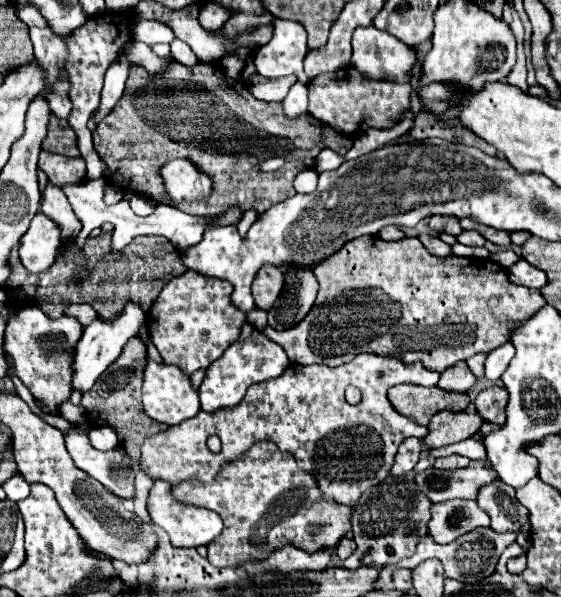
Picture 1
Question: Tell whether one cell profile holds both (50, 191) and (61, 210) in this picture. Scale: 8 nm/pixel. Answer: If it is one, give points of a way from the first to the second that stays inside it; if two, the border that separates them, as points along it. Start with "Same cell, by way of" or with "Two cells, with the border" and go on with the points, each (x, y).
Same cell, by way of (54, 201)

